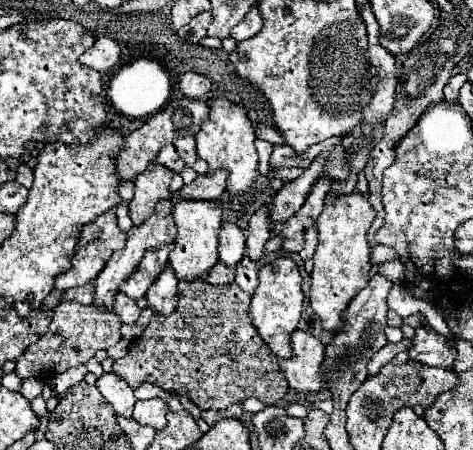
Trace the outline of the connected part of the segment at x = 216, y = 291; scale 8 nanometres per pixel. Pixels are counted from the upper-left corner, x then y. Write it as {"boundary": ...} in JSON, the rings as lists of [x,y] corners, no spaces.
{"boundary":[[[202,278],[192,282],[178,282],[180,300],[178,308],[170,316],[154,316],[142,336],[132,342],[128,354],[114,362],[114,372],[124,378],[132,388],[150,382],[168,392],[176,392],[192,400],[200,410],[226,410],[230,404],[244,402],[254,396],[264,406],[274,406],[288,390],[288,382],[284,372],[278,366],[278,356],[268,350],[266,342],[256,334],[250,318],[248,306],[250,296],[236,286],[236,282],[228,286],[212,286]]]}

